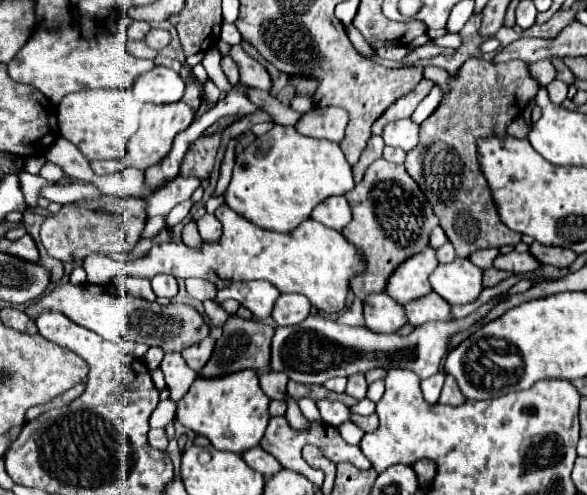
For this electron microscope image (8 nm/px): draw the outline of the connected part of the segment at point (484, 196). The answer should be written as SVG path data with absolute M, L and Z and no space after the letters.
M468 59L456 76L450 75L440 67L426 65L424 77L432 79L434 83L440 83L446 89L446 97L444 97L442 105L420 125L420 145L416 149L408 151L406 161L404 161L408 173L416 179L420 189L424 189L424 195L432 201L436 215L440 219L440 227L446 231L458 257L470 257L478 249L516 245L522 235L508 229L498 215L498 207L494 203L492 191L490 191L488 181L478 163L478 139L492 137L492 135L506 137L508 125L514 119L518 119L522 115L522 111L528 107L530 99L536 97L538 81L532 77L530 65L521 60L493 64L478 61L478 59Z

